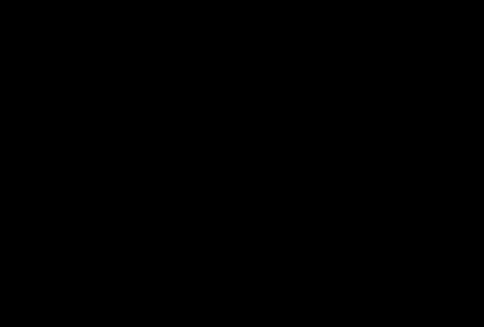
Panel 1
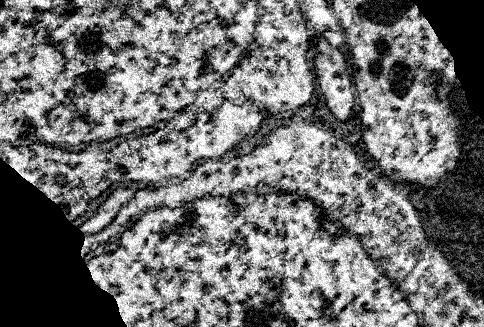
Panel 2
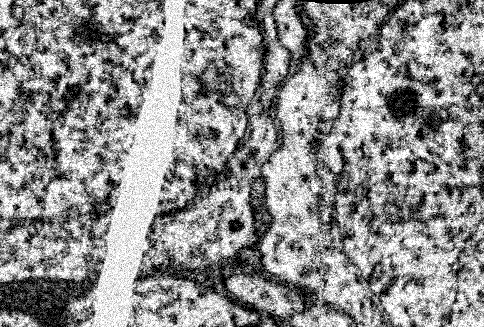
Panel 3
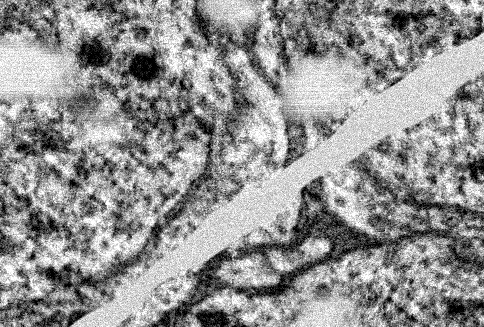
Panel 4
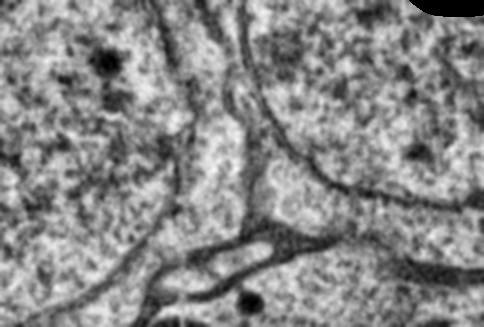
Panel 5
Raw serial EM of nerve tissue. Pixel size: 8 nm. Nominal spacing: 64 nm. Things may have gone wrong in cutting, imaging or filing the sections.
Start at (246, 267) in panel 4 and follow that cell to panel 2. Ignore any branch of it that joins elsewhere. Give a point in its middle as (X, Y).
(323, 20)

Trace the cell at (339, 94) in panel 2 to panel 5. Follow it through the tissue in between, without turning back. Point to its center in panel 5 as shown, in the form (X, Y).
(226, 264)

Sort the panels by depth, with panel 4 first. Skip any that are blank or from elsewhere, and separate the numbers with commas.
4, 5, 3, 2

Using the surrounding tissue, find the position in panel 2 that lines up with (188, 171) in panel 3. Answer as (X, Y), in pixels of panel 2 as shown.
(277, 216)

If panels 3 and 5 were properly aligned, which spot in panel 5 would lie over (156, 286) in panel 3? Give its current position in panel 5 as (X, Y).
(337, 259)

